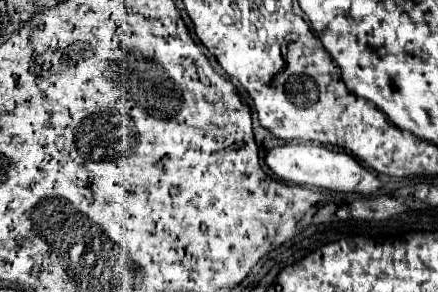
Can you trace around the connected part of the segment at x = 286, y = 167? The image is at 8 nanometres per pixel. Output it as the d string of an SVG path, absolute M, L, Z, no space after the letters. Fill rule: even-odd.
M281 140L285 146L275 146L275 148L269 150L267 156L265 156L267 166L271 168L270 171L273 172L278 179L281 178L281 184L287 184L287 186L303 186L303 188L319 186L319 188L329 188L329 190L337 190L337 192L359 192L359 194L373 194L373 192L381 186L381 182L369 172L370 170L374 173L374 171L377 172L377 170L369 168L369 166L363 164L359 158L353 158L355 156L349 154L349 152L345 152L345 150L339 150L339 148L333 148L333 146L325 146L325 144L321 144L320 142L317 142L319 144L289 144L289 142L306 142L313 140Z

